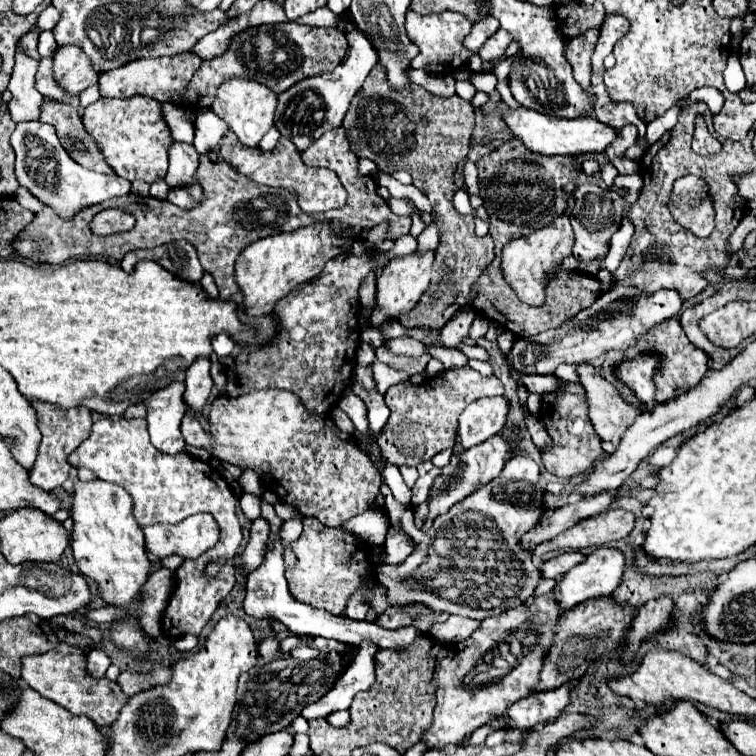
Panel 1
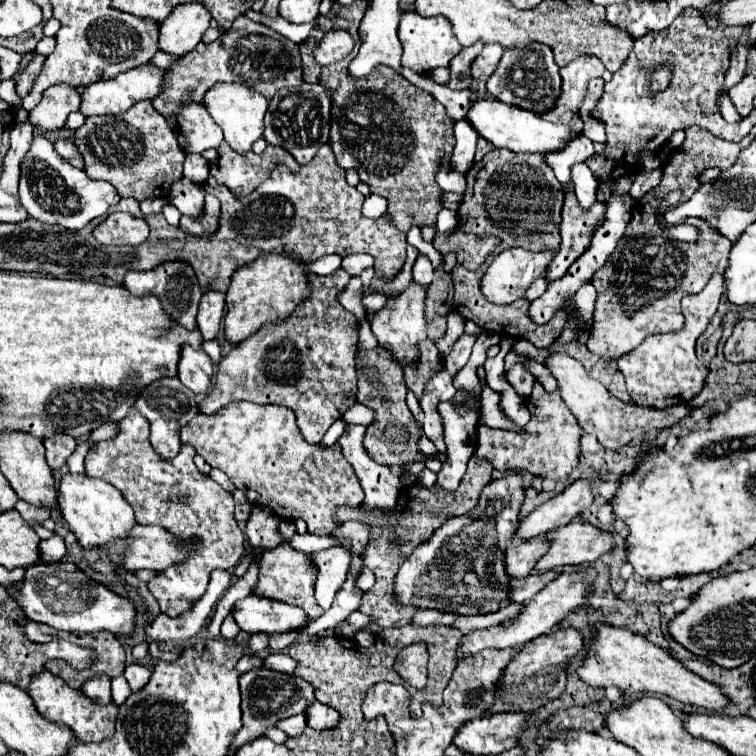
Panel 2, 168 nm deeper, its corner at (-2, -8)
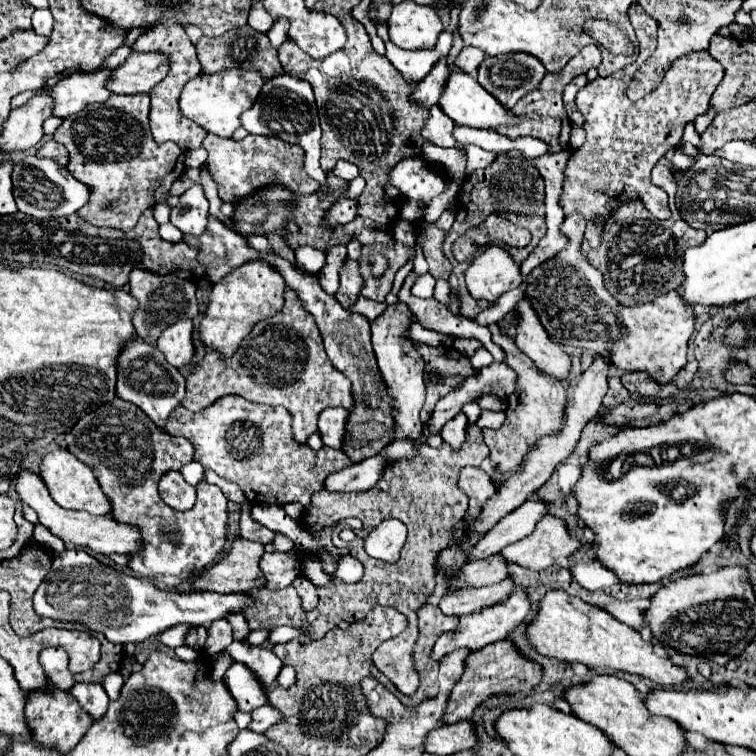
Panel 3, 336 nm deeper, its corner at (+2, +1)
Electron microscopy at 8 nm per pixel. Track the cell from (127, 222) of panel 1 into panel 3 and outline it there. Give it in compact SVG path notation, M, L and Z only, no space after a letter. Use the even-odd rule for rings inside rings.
M146 93L138 95L114 95L106 103L92 103L80 113L74 113L72 117L66 117L64 123L56 129L54 139L58 143L64 143L70 161L66 169L82 183L92 187L90 203L78 211L88 223L96 227L110 227L128 231L136 227L138 217L144 209L154 207L162 201L164 195L168 195L170 185L184 173L184 151L168 141L168 143L156 143L150 127L148 127L148 109L150 109L150 97Z

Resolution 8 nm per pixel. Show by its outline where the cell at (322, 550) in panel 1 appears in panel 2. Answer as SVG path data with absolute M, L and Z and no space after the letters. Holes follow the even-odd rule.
M282 544L278 548L266 550L262 554L258 582L252 588L252 592L262 596L262 598L272 598L272 600L280 600L280 602L290 604L290 606L300 606L308 614L308 618L318 618L322 614L322 610L320 610L320 606L312 594L314 584L316 584L316 568L308 560L308 554L296 552L290 546Z

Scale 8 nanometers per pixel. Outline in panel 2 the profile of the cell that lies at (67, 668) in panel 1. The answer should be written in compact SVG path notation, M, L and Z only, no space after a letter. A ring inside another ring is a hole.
M40 672L28 686L28 694L36 706L36 710L50 722L54 724L64 724L68 726L78 742L102 742L104 738L112 736L114 730L114 720L116 720L116 710L118 706L110 702L108 706L96 704L90 698L86 698L80 690L70 688L62 678L54 676L52 672Z

